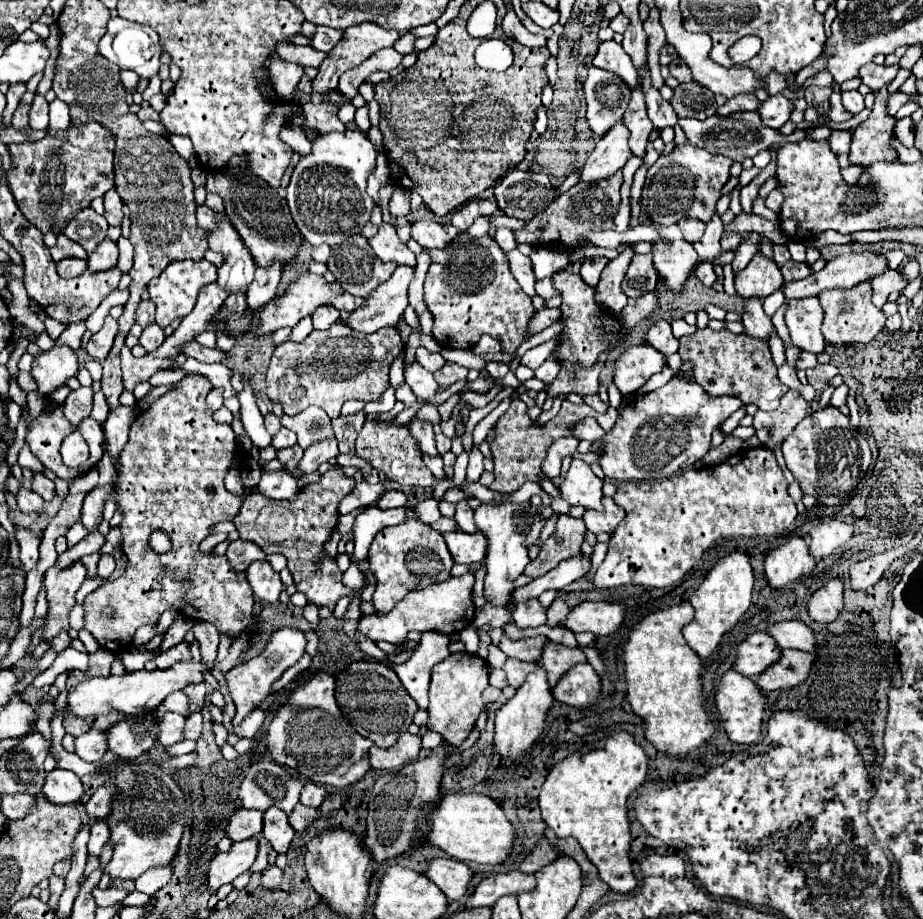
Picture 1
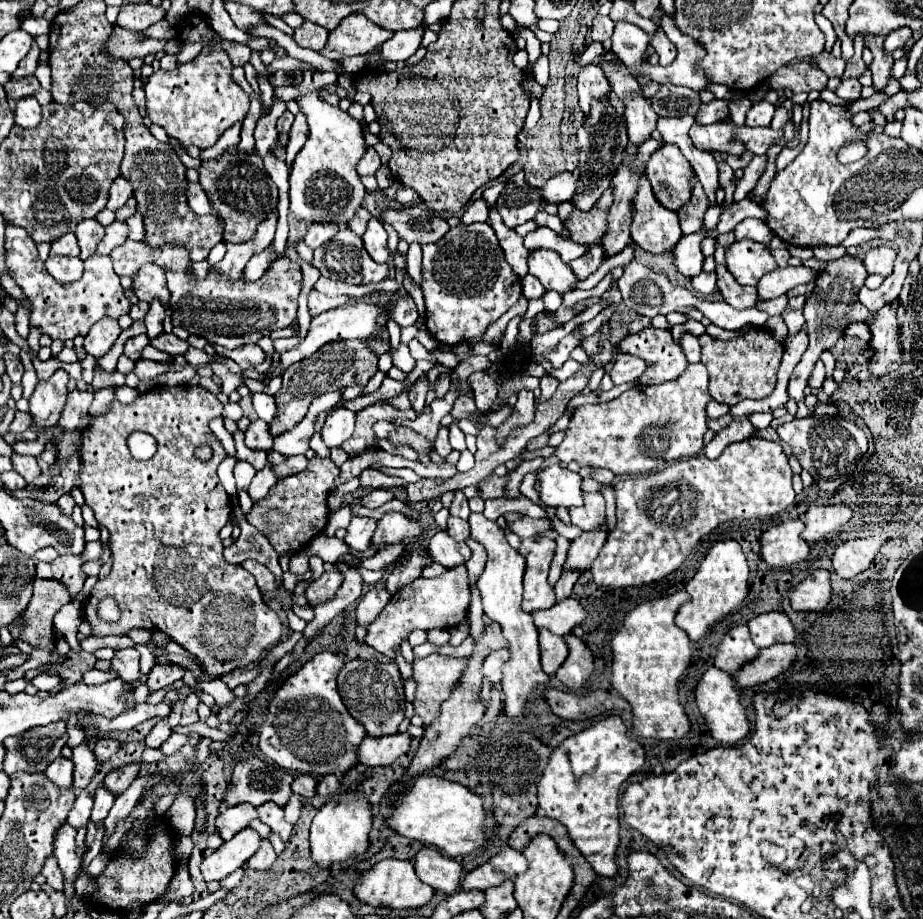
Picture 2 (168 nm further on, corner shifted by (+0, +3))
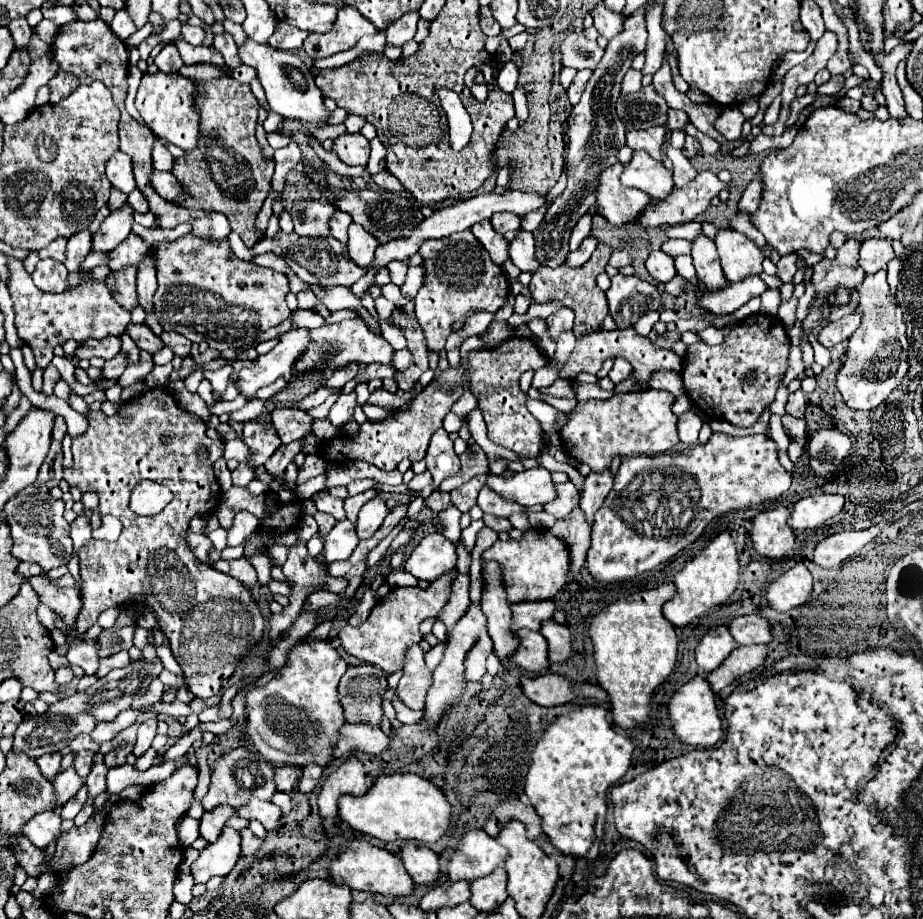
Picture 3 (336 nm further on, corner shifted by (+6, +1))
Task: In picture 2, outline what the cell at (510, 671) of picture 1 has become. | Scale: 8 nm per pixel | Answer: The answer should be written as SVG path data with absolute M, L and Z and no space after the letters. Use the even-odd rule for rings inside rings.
M497 650L497 652L491 652L485 662L483 662L483 676L489 678L493 684L499 684L503 680L503 664L509 662L511 658L511 652L509 650Z

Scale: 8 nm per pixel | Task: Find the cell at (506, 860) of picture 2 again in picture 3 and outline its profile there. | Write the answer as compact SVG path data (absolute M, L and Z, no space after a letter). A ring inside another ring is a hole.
M465 828L461 842L455 846L455 852L449 858L449 866L447 866L447 876L451 880L475 880L481 878L485 874L491 874L491 870L495 870L495 866L503 866L507 856L507 850L491 836L485 834L485 830L477 830L477 828Z

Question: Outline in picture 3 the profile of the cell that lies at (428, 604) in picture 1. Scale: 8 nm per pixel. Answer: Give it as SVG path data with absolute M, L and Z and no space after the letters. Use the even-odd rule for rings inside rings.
M455 572L443 574L437 582L433 582L427 590L415 588L391 588L387 596L377 600L375 608L371 610L369 618L357 626L345 624L339 628L339 640L347 654L359 658L361 662L379 666L385 674L395 674L403 666L403 648L411 642L417 642L417 626L425 618L435 618L437 612L445 606L451 596L451 580Z

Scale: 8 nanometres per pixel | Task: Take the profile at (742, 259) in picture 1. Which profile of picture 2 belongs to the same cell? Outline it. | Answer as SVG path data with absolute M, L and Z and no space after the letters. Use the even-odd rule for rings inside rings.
M745 218L743 222L739 222L735 226L735 240L743 240L743 238L749 238L749 240L755 240L755 242L761 242L763 246L769 246L769 240L773 238L773 232L771 228L765 224L765 220L757 220L757 218Z

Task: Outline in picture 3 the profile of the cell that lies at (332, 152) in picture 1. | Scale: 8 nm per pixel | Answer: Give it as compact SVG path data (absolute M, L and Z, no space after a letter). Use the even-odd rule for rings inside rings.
M247 38L239 46L239 58L243 64L255 68L257 78L267 94L267 102L273 112L277 112L285 118L309 120L315 126L327 126L331 112L327 112L327 108L323 104L323 94L315 86L309 66L305 66L305 62L299 56L295 56L295 52L287 54L283 50L275 50L267 44L259 44L259 42L253 42L251 38Z

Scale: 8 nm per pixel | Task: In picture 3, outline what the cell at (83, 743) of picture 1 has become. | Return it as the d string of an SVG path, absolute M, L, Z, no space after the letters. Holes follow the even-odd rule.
M67 768L67 770L59 772L59 774L53 778L51 784L53 784L53 788L55 788L55 796L57 796L55 806L61 808L69 798L73 798L73 796L77 794L77 790L79 790L81 784L83 784L83 780L79 780L79 778L75 776L73 768Z

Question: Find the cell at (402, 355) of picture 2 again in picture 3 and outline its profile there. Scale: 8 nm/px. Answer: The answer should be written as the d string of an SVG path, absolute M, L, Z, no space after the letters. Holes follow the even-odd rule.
M353 318L353 320L343 320L339 324L323 324L321 328L315 328L309 332L309 346L307 350L303 350L293 366L293 376L303 374L303 372L311 372L311 370L335 370L337 366L341 368L347 362L383 362L389 364L391 356L393 356L393 348L387 344L385 338L377 338L373 336L365 322L361 318Z

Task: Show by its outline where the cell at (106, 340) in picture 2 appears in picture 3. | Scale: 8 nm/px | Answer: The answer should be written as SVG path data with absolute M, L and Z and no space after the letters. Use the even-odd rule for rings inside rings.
M107 336L107 338L101 338L101 340L87 340L81 348L77 348L75 356L79 358L93 358L93 356L99 356L103 360L109 360L109 358L115 358L121 350L121 338L119 336Z

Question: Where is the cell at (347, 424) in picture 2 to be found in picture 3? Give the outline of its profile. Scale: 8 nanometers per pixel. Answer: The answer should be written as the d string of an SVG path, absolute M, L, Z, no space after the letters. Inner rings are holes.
M351 392L351 394L341 394L339 400L337 400L337 402L331 406L331 410L329 410L329 418L331 418L333 426L341 428L345 422L349 422L351 416L353 416L355 404L357 404L357 394L355 394L355 392Z

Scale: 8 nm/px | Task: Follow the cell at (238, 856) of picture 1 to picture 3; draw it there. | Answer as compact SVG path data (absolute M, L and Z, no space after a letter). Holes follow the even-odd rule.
M225 826L217 842L207 844L201 850L199 858L191 864L191 874L195 882L203 882L203 884L211 876L227 876L233 870L239 856L241 856L239 832Z

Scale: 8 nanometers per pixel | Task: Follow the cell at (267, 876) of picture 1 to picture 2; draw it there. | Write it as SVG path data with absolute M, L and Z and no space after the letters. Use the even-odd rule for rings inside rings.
M263 840L261 848L247 860L247 868L265 872L265 870L269 870L273 866L275 860L277 860L277 854L273 852L273 846L269 844L269 840Z

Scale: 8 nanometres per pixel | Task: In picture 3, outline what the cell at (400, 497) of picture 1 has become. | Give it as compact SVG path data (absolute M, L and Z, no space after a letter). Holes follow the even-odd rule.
M367 490L367 492L361 492L361 494L357 494L357 496L347 498L347 500L345 500L345 506L343 506L347 518L349 518L351 522L355 522L355 520L357 520L357 514L359 514L359 510L361 510L361 506L363 506L369 498L373 498L373 496L377 496L377 492L375 492L375 490Z

